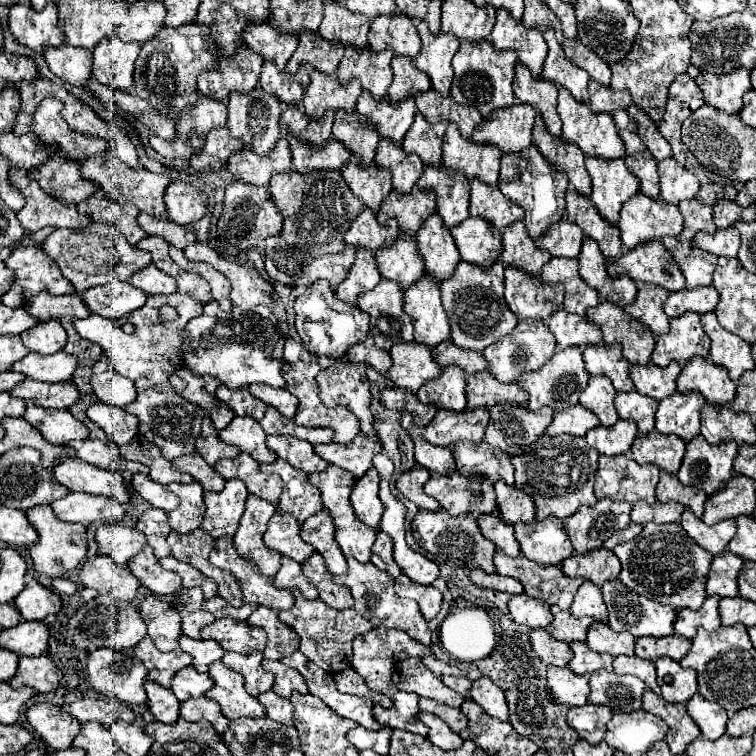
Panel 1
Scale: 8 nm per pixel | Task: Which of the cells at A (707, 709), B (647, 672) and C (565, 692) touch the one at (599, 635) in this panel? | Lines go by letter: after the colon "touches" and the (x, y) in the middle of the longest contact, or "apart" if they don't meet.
A: apart
B: touches (623, 655)
C: apart

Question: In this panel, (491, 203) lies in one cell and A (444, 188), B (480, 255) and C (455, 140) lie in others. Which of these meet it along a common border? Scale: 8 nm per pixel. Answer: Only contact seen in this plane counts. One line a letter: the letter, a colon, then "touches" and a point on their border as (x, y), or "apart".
A: touches (469, 198)
B: touches (487, 220)
C: touches (483, 182)

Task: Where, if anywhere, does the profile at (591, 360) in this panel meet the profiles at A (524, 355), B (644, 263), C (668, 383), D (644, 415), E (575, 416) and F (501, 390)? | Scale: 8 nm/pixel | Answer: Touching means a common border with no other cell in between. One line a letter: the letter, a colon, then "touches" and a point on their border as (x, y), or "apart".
A: apart
B: apart
C: touches (631, 378)
D: touches (626, 392)
E: apart
F: apart

